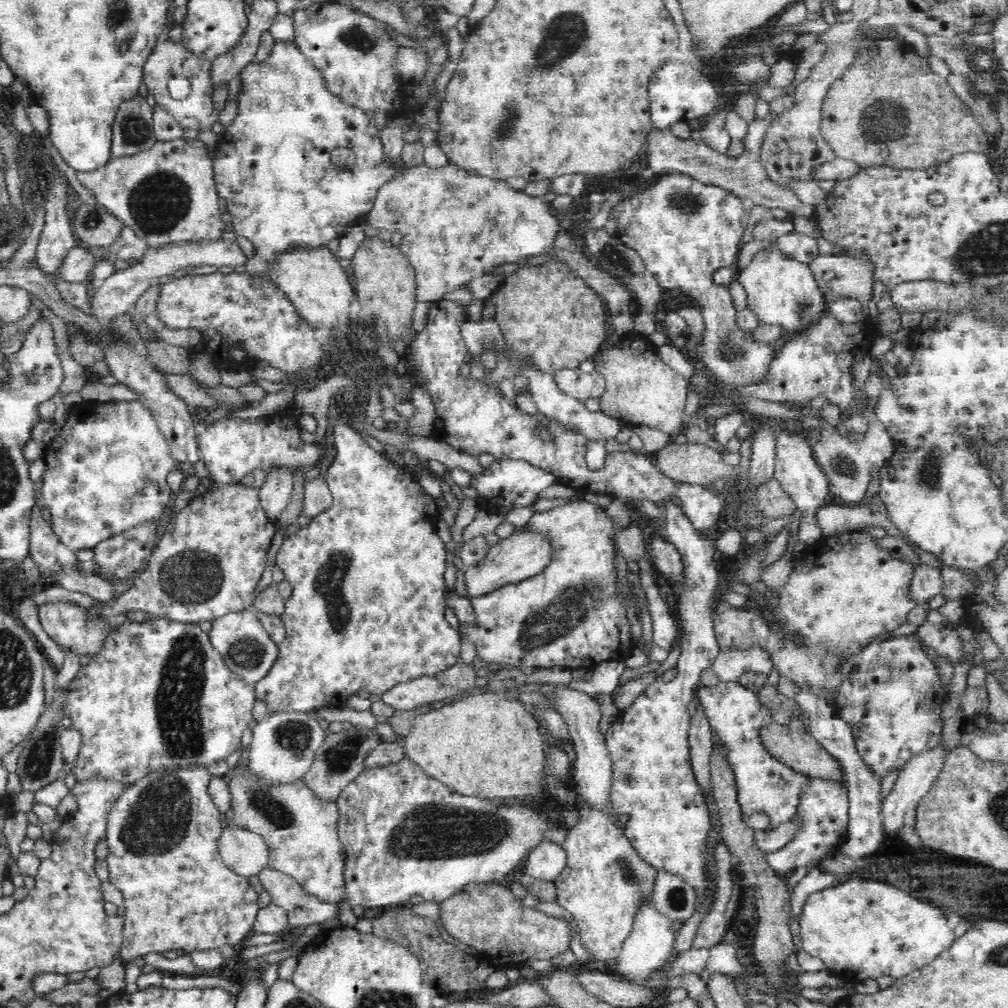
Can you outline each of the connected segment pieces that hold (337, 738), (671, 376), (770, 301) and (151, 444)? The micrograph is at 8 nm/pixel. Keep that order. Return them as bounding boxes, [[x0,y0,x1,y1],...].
[[303,725,381,801],[593,335,690,435],[737,241,826,334],[42,401,178,550]]

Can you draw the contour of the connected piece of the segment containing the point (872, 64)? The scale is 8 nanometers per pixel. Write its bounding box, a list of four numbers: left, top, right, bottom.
[820,37,993,170]

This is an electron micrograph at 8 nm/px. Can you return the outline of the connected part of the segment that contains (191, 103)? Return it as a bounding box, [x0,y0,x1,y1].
[143,40,219,132]

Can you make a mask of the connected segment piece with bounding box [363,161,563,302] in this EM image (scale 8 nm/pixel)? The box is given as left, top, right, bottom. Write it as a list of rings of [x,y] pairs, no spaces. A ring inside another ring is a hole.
[[[424,161],[418,166],[411,167],[402,164],[401,171],[380,186],[376,193],[373,207],[370,212],[368,212],[368,218],[364,220],[363,223],[377,228],[380,231],[388,230],[389,232],[399,232],[402,234],[401,244],[399,245],[400,249],[404,251],[408,261],[415,270],[415,302],[443,302],[443,296],[446,293],[462,288],[463,284],[468,282],[471,278],[488,274],[495,267],[546,254],[545,252],[549,251],[554,237],[563,227],[560,218],[554,214],[548,203],[544,204],[540,197],[531,196],[528,192],[524,194],[522,191],[514,190],[511,186],[507,185],[504,179],[490,178],[480,173],[472,173],[464,169],[464,167],[450,162],[441,167],[431,167]]]

